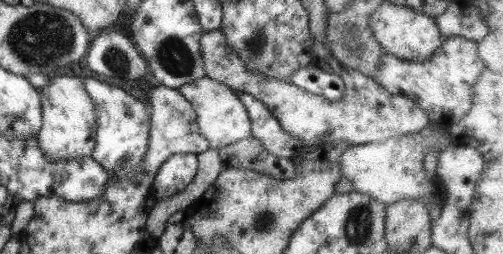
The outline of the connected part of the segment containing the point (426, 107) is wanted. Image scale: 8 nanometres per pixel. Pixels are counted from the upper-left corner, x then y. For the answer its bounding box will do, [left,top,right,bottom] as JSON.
[374,37,483,128]

